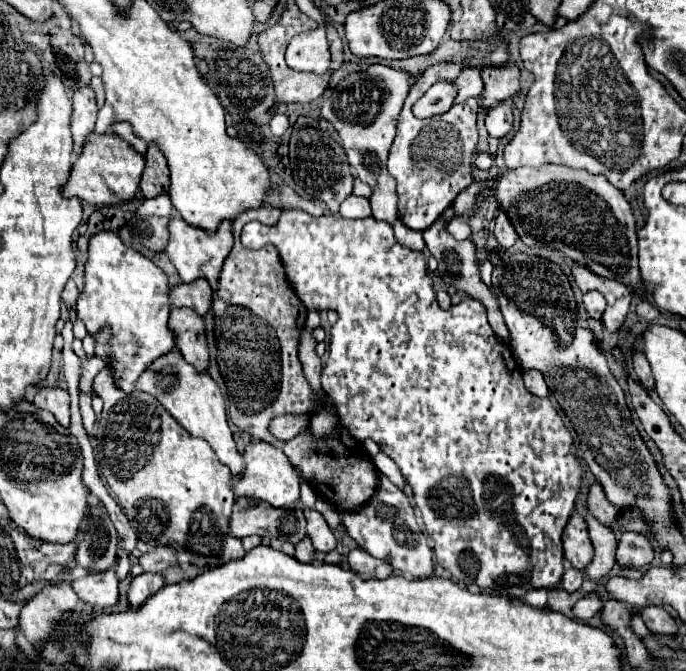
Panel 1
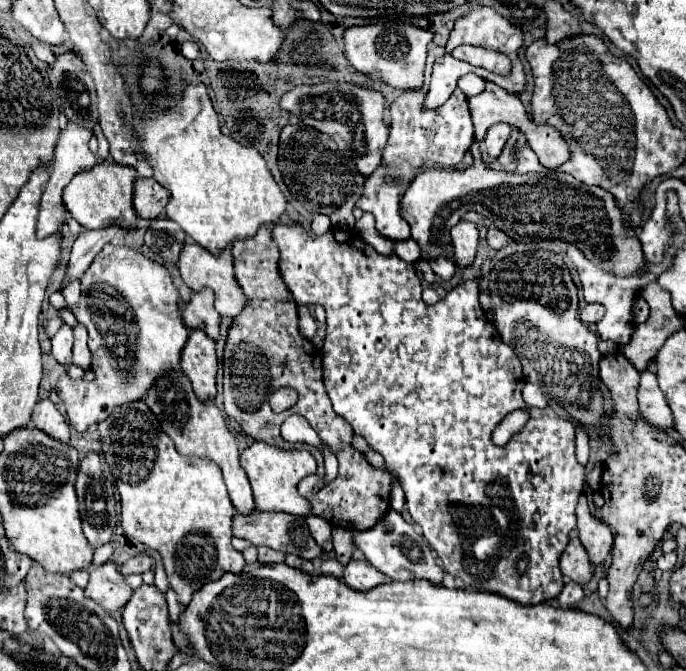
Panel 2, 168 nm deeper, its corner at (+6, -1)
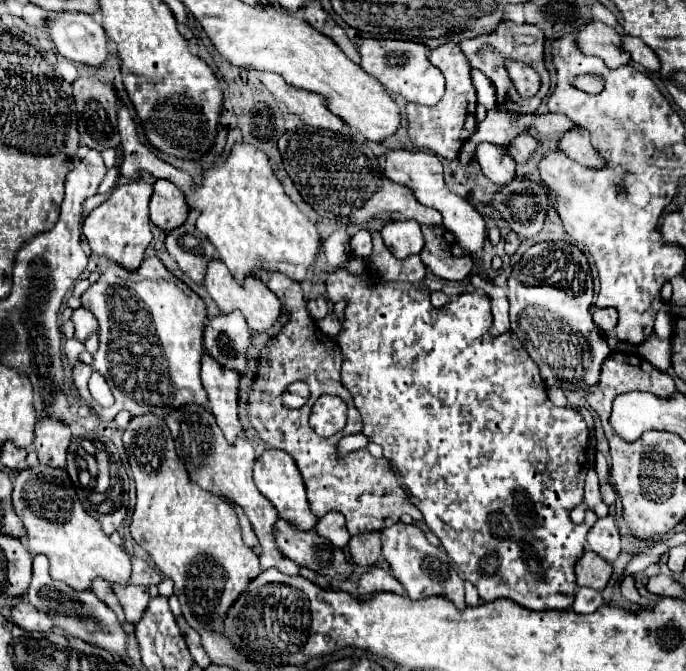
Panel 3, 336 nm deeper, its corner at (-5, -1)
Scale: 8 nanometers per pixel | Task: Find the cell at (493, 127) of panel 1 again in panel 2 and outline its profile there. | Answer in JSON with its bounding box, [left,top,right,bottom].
[483,123,511,159]

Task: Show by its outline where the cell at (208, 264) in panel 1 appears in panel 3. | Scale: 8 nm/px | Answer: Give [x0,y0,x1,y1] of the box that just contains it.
[204,259,280,331]

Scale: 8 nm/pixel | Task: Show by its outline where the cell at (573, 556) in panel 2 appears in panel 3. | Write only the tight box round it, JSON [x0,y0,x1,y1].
[576,551,612,589]

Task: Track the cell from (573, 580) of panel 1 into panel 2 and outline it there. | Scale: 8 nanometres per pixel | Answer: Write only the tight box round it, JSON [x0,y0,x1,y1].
[559,581,585,607]

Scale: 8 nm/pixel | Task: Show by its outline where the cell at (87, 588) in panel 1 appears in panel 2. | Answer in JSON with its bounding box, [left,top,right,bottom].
[85,563,133,613]

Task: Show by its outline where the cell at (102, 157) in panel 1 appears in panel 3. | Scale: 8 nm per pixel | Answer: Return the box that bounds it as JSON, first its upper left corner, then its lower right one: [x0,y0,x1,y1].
[84,179,152,269]

